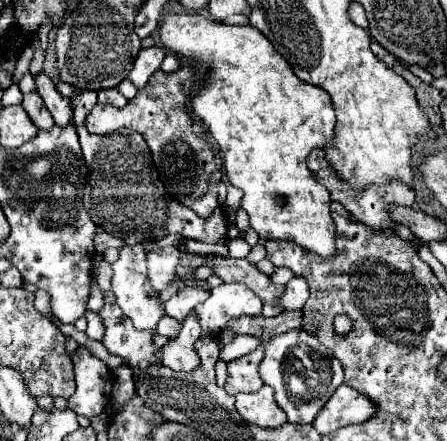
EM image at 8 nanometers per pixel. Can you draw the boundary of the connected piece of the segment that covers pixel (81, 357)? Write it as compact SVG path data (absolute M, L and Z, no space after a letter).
M78 348L72 356L72 362L76 374L76 392L68 400L68 408L76 414L92 418L100 414L108 402L112 390L112 372L86 348Z

